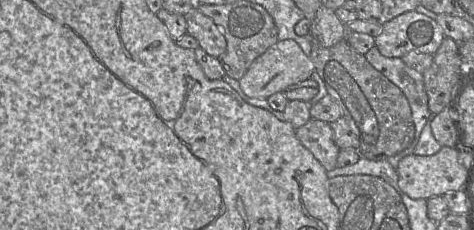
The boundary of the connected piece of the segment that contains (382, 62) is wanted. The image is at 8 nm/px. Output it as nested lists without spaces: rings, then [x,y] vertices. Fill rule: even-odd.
[[[377,47],[371,48],[365,55],[367,61],[405,94],[412,112],[416,128],[417,140],[423,127],[432,115],[427,102],[423,73],[416,71],[404,63],[402,58],[385,57]]]

